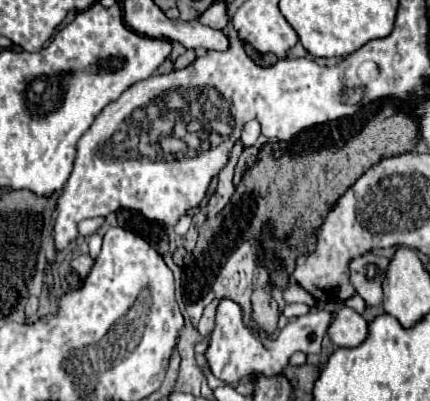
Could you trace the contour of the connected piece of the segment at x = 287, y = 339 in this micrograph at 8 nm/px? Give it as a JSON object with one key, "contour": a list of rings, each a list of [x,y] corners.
{"contour":[[[221,300],[217,306],[217,326],[211,334],[211,344],[207,348],[207,364],[211,372],[221,378],[223,382],[239,382],[241,378],[247,378],[251,374],[279,374],[287,366],[287,360],[293,352],[305,352],[305,354],[319,354],[321,352],[321,340],[333,320],[333,312],[317,312],[317,314],[305,314],[295,320],[291,320],[277,336],[277,340],[271,340],[267,336],[255,334],[251,328],[247,328],[241,322],[241,308],[233,300]]]}

